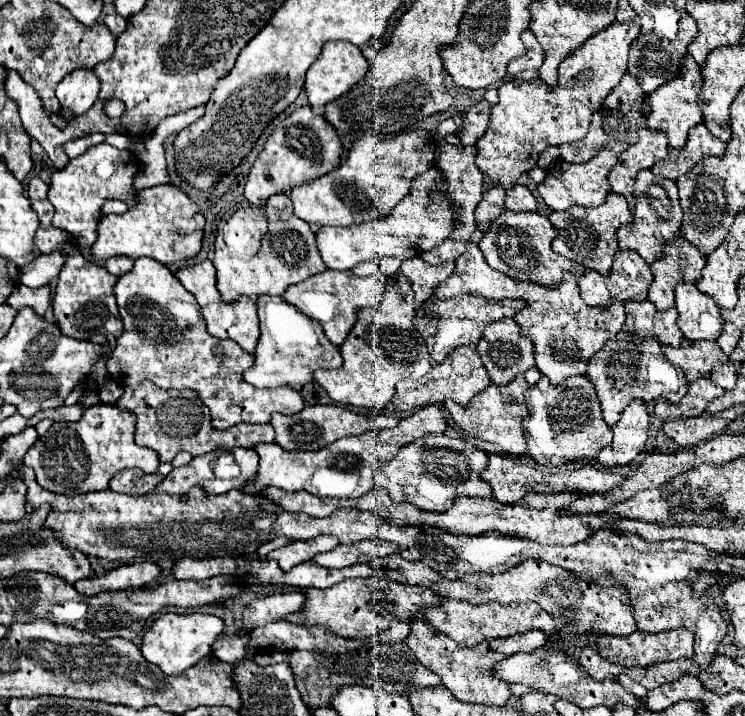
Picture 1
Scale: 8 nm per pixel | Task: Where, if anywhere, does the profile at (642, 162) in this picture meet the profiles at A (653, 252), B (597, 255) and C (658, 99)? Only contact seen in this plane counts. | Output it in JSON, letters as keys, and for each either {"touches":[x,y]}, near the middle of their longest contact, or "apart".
{"A":{"touches":[634,185]},"B":{"touches":[624,198]},"C":{"touches":[660,131]}}

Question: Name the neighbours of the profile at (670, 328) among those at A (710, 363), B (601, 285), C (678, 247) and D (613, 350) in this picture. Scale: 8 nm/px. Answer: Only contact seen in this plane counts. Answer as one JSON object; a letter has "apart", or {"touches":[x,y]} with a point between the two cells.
{"A":{"touches":[672,345]},"B":{"touches":[636,301]},"C":{"touches":[656,307]},"D":{"touches":[643,336]}}

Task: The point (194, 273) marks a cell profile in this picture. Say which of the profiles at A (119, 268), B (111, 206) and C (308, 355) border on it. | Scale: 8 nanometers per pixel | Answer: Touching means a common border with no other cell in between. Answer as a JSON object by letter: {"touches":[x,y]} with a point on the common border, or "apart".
{"A":"apart","B":"apart","C":{"touches":[258,325]}}

